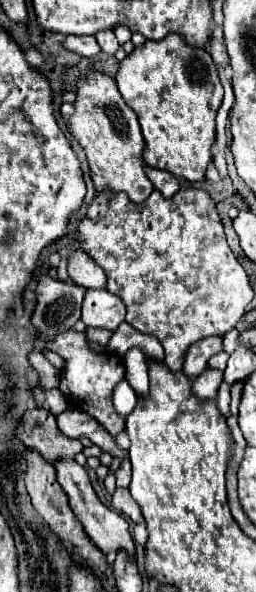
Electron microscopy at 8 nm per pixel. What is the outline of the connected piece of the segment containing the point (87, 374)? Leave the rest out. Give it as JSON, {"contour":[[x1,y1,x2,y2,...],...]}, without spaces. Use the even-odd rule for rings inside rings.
{"contour":[[66,331,66,333,58,335,50,345,44,345,44,343,40,343,40,345,56,351,60,357,66,359,66,367,60,375,60,391,64,393,64,397,70,399,74,405,78,405,88,415,92,415,112,437,122,433,124,431,124,417,118,415,112,405,114,387,126,377,122,357,108,353,108,351,92,353,86,345,84,333,74,333,74,331]]}

